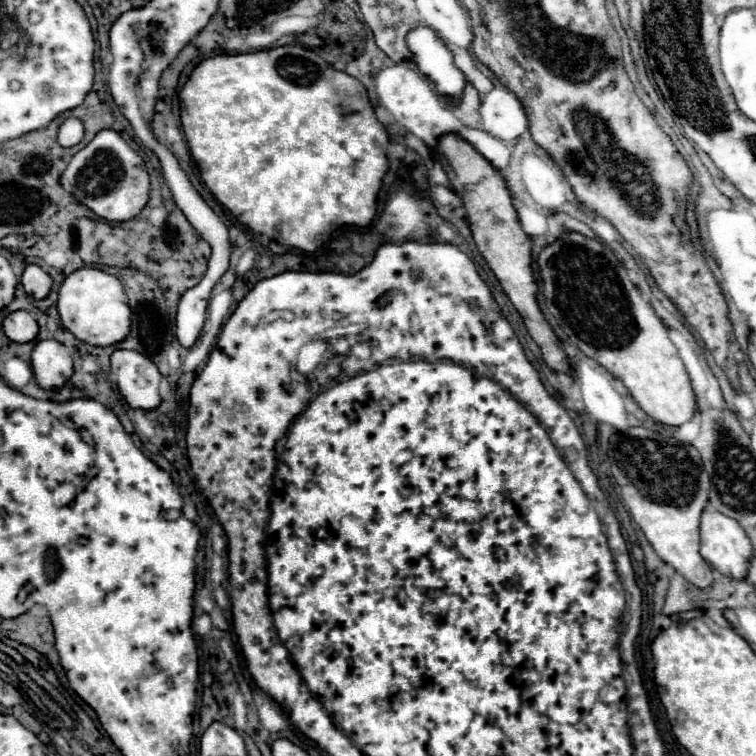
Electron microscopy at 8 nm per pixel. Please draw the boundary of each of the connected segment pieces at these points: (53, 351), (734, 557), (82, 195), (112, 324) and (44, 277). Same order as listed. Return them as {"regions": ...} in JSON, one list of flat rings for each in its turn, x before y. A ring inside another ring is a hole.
{"regions":[[[44,339,32,351,32,371,40,389,60,389,74,373,72,357,62,343]],[[706,509,702,513,702,525,700,525,700,535,702,535,702,545,700,545,700,553,702,557,716,569,720,571,722,575,728,575,736,581,742,581,748,573,748,567,750,567,750,559,754,557,754,549,752,549,752,543,750,543,750,537,746,535,746,531,738,525,738,521,718,513,718,511,712,511,712,509]],[[112,129,100,131,84,149,80,149,64,171,74,199,90,207,98,217,106,221,134,219,148,203,150,177,146,173,142,157]],[[84,267,68,275,58,291,58,313,62,325,74,333,76,339,96,345,108,347,126,339,130,333,130,305,122,283,100,269]],[[28,265,22,275,22,285,34,301,40,301,40,299,48,297,50,289,52,289,52,277,42,267]]]}

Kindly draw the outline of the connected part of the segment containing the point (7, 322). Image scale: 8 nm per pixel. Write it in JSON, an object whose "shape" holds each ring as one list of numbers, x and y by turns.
{"shape":[[14,311,4,319,4,333,16,343,30,343,38,335,38,323,28,311]]}

